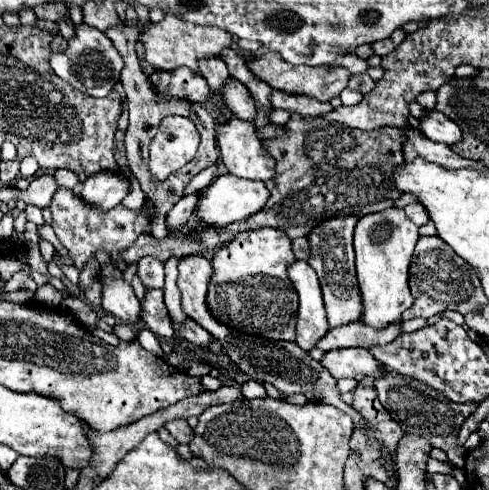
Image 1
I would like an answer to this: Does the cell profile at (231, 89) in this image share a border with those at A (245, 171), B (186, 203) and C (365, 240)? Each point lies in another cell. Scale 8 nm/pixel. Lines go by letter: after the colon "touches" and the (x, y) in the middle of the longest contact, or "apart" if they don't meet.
A: touches (243, 119)
B: apart
C: apart

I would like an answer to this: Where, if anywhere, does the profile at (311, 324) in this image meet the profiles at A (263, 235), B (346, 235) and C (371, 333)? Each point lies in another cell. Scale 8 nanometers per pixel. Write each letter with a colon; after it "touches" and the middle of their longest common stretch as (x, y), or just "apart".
A: touches (297, 297)
B: touches (321, 293)
C: touches (322, 338)

